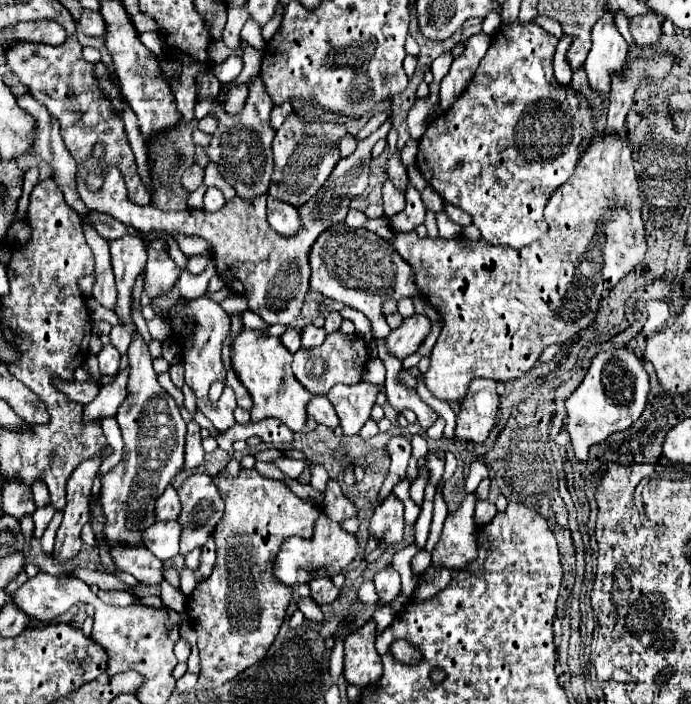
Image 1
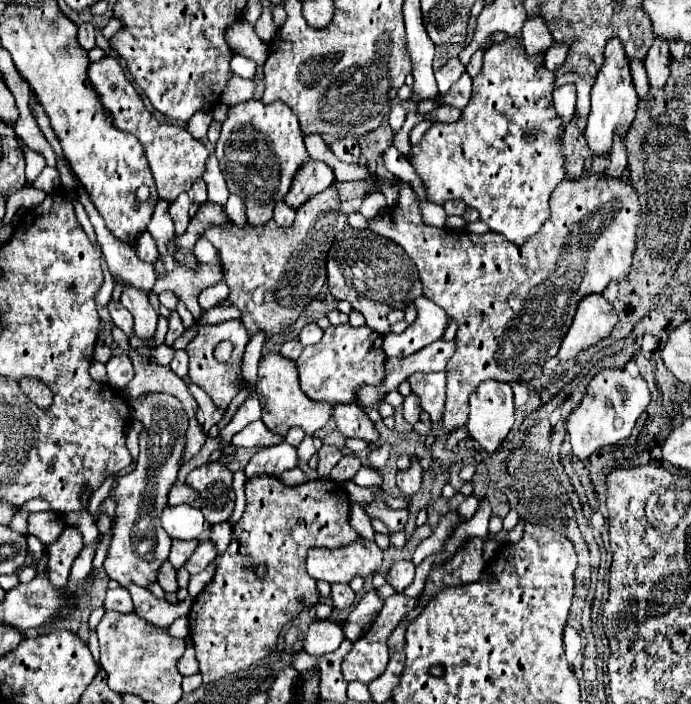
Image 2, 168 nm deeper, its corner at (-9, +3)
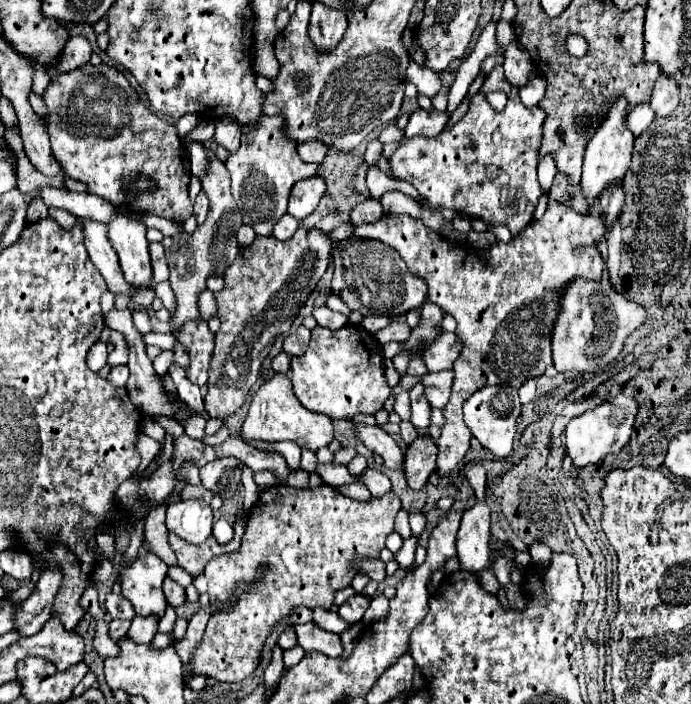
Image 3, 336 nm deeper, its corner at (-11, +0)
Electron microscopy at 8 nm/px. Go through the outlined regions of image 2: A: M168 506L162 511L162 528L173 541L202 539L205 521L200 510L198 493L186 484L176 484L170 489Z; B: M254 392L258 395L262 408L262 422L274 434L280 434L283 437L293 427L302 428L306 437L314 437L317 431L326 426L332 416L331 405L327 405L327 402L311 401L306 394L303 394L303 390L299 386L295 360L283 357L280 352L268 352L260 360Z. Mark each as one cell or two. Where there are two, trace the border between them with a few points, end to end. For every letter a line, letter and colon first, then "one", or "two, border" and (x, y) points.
A: two, border (168, 505), (181, 503), (195, 505)
B: one

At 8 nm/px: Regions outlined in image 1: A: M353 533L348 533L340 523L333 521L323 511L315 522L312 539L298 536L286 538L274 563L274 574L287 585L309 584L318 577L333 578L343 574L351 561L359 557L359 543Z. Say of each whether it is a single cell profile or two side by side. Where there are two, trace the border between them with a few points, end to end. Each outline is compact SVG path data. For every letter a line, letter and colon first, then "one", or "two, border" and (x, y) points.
A: one

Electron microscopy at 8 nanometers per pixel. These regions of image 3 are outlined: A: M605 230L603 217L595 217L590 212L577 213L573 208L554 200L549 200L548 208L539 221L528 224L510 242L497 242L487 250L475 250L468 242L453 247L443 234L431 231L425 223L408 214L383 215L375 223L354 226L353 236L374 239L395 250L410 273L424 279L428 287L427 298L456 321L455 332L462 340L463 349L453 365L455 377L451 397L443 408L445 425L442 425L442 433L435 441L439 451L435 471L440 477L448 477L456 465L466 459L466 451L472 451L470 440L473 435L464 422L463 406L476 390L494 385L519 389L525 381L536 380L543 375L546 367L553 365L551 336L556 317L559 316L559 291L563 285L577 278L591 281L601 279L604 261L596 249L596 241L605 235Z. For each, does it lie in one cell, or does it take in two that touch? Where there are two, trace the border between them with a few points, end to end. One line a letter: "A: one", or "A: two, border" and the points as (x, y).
A: one

